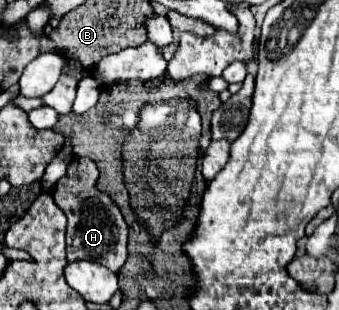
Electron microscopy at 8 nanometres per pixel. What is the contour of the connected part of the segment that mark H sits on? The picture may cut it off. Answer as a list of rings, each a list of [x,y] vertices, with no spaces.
[[[73,158],[67,176],[63,176],[55,192],[51,194],[57,206],[65,212],[67,224],[67,260],[93,260],[107,266],[111,272],[119,272],[127,258],[127,224],[115,202],[101,190],[95,188],[93,162],[89,158]]]

